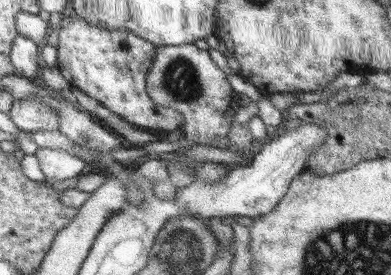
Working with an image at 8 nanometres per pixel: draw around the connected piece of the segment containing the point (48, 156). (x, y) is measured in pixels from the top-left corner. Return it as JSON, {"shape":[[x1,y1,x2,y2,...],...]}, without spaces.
{"shape":[[39,148,35,156,39,160,45,181,51,185,75,178,89,167,82,159,61,150]]}

